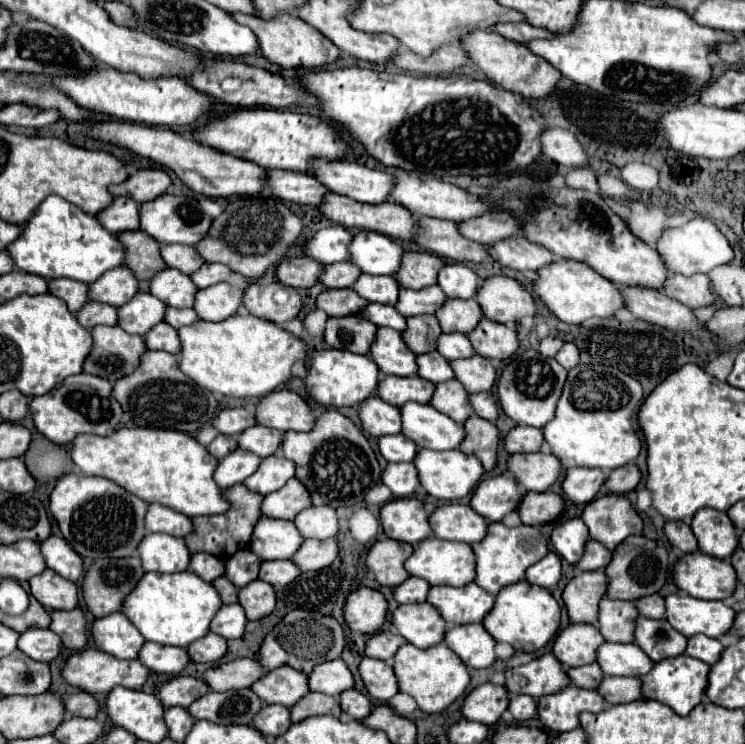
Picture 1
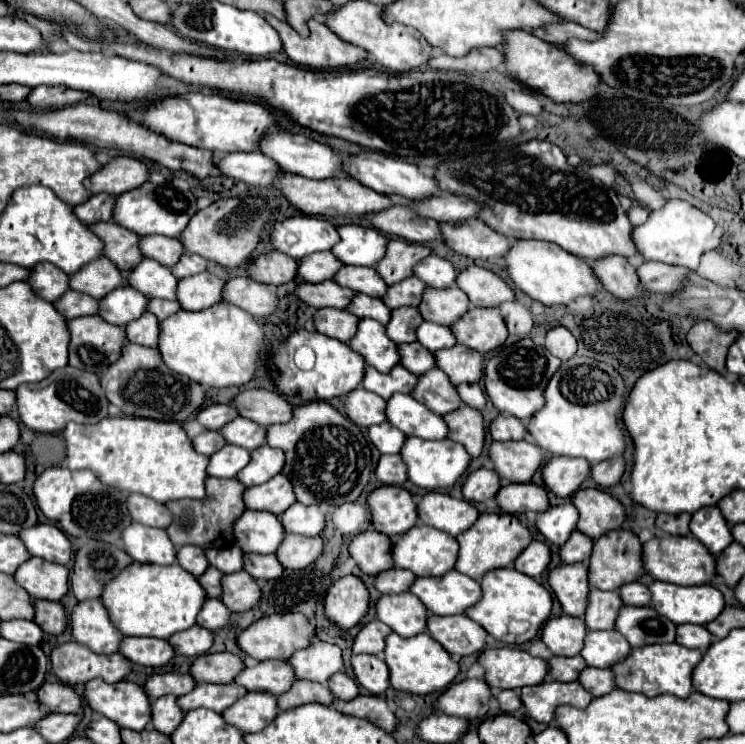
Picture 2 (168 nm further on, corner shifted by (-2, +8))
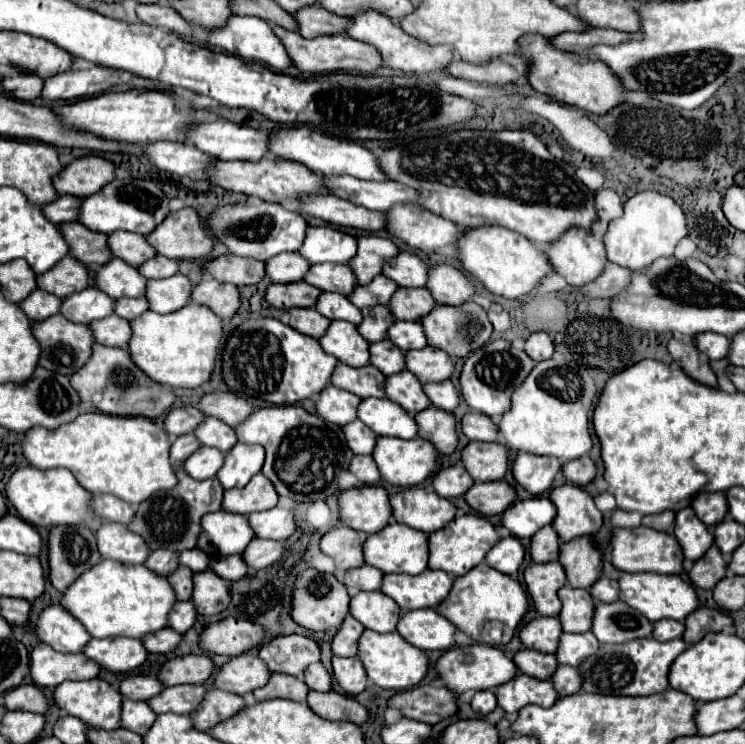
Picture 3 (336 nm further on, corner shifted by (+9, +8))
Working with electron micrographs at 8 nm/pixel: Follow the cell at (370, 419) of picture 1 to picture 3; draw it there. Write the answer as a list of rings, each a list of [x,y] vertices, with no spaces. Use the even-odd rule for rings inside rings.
[[[325,386],[315,400],[315,410],[319,418],[337,426],[345,426],[357,418],[359,402],[361,398],[353,396],[347,390],[341,390],[337,386]]]

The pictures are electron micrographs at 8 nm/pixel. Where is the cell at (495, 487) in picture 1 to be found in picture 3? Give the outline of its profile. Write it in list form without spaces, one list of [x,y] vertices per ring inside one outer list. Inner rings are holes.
[[[461,462],[449,466],[449,468],[441,468],[435,476],[433,476],[433,490],[443,496],[443,498],[455,498],[455,496],[463,496],[469,488],[469,484],[473,484],[473,478],[467,476],[465,468]]]

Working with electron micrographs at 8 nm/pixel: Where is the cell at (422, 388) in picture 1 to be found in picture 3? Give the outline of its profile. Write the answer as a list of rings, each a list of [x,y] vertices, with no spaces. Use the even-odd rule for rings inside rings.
[[[337,364],[331,374],[331,384],[343,390],[349,390],[351,394],[359,398],[383,398],[383,380],[385,376],[377,372],[371,364],[363,368],[349,368],[347,364]]]

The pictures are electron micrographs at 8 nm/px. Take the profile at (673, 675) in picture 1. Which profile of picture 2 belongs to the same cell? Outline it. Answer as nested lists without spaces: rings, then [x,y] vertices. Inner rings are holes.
[[[676,642],[674,644],[652,644],[648,648],[634,648],[632,656],[612,666],[612,672],[616,674],[618,688],[626,692],[640,692],[646,696],[674,694],[678,698],[688,698],[694,692],[692,672],[700,664],[700,660],[702,660],[700,650],[688,650]]]

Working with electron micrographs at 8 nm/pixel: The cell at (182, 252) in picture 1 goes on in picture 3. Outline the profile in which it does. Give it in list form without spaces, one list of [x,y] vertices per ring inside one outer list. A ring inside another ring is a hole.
[[[111,232],[107,236],[107,246],[115,258],[121,258],[131,266],[143,264],[145,260],[155,256],[153,248],[143,236],[129,234],[129,232]]]

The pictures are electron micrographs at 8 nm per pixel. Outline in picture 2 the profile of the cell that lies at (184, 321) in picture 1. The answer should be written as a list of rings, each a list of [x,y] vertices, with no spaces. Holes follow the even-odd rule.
[[[150,300],[150,304],[148,304],[148,312],[156,314],[158,320],[166,320],[168,316],[180,312],[180,304],[172,302],[172,300]]]

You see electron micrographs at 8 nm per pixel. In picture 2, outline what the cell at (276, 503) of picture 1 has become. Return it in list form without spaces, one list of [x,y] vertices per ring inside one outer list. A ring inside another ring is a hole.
[[[280,474],[260,486],[248,488],[244,492],[244,502],[250,510],[266,510],[280,516],[296,502],[296,494],[292,482]]]

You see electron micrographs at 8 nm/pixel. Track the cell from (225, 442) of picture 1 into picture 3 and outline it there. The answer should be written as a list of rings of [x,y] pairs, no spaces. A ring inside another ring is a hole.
[[[185,434],[181,438],[175,438],[175,442],[171,444],[171,450],[169,450],[169,458],[171,458],[173,468],[181,468],[183,462],[187,460],[187,456],[193,454],[197,448],[199,448],[199,444],[193,434]]]

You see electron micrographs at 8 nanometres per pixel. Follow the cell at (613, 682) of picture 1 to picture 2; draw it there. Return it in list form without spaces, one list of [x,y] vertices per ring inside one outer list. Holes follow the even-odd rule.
[[[586,668],[584,674],[580,674],[578,682],[584,684],[592,696],[610,694],[616,688],[616,676],[610,668]]]

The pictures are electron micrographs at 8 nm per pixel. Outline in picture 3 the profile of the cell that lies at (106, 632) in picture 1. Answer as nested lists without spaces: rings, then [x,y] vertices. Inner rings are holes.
[[[59,604],[41,610],[35,624],[35,636],[57,652],[81,652],[91,638],[89,632],[85,632],[85,628],[81,628],[81,624],[77,624],[77,620],[73,620],[73,616],[69,616]]]

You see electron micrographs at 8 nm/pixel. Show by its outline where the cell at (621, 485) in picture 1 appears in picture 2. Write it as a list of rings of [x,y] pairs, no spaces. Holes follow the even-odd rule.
[[[616,456],[612,460],[604,460],[604,462],[596,464],[596,466],[592,466],[592,478],[602,488],[610,488],[610,486],[620,482],[620,478],[624,474],[624,468],[626,468],[624,458]]]

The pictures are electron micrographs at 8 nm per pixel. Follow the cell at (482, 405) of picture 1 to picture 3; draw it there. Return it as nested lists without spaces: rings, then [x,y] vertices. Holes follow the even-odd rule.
[[[451,380],[423,384],[423,392],[429,396],[431,406],[437,406],[445,412],[451,412],[459,404],[459,394],[457,394],[455,386],[451,384]]]

